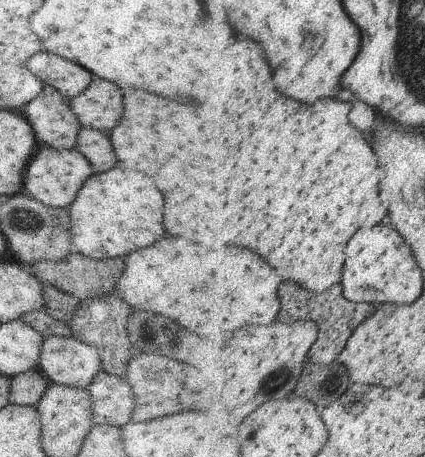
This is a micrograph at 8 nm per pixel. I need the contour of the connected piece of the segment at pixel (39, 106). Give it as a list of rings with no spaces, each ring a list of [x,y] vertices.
[[[44,85],[43,90],[19,113],[29,121],[39,145],[54,149],[75,149],[82,129],[66,99],[57,89]]]

